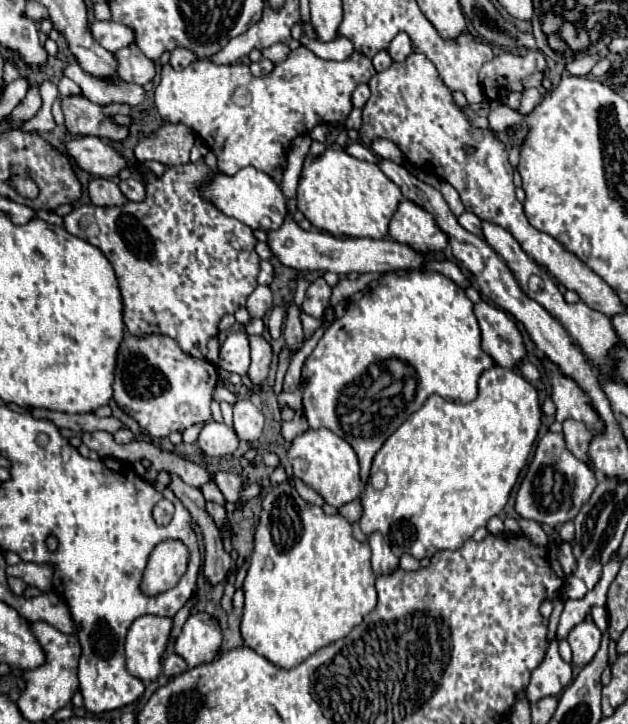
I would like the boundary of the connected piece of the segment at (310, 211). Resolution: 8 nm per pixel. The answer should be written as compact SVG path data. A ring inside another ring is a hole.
M331 144L317 160L307 154L297 186L297 208L315 228L333 236L389 238L389 224L401 200L401 188L377 164L357 160L337 144Z

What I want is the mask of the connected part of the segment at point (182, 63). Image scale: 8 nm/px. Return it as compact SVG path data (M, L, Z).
M175 48L175 50L171 52L169 64L171 64L173 68L185 68L185 66L189 66L189 64L195 62L195 60L197 60L195 52L191 52L191 50L187 50L187 48Z

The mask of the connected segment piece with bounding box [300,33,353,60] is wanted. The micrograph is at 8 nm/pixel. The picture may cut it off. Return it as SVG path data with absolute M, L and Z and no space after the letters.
M305 33L301 34L300 43L303 46L309 46L315 54L319 54L321 58L333 58L333 60L345 60L349 58L349 54L353 52L353 44L347 38L339 38L333 42L311 42Z

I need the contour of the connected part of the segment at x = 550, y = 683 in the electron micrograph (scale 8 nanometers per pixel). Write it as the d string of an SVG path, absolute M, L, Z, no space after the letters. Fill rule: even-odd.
M553 640L547 648L545 660L531 674L531 682L527 686L527 700L531 704L539 702L545 696L557 696L572 681L572 666L563 662L557 652L557 640Z

